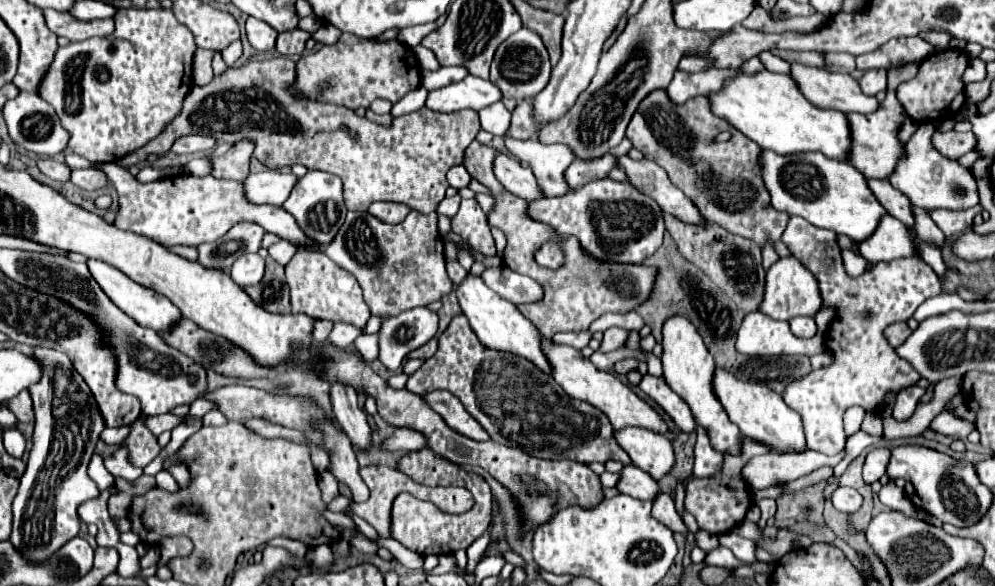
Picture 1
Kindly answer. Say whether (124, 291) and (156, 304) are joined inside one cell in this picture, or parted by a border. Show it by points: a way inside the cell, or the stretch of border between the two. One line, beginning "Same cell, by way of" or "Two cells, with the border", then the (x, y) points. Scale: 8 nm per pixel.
Same cell, by way of (140, 300)

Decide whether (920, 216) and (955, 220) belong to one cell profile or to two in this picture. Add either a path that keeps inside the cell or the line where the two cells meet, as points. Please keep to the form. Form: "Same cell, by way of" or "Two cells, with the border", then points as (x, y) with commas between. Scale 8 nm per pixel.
Two cells, with the border (927, 210), (929, 217), (946, 235), (948, 240)

